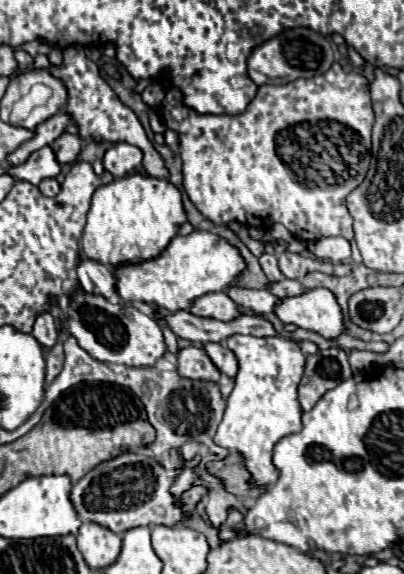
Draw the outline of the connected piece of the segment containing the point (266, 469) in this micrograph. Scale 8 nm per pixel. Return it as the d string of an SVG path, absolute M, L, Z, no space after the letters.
M234 334L226 344L238 358L240 368L234 376L234 390L228 398L216 442L228 450L238 450L244 456L244 464L250 470L254 484L274 484L278 480L278 468L272 464L274 446L280 438L302 430L302 408L296 390L304 376L306 356L294 340L280 336L258 338Z

